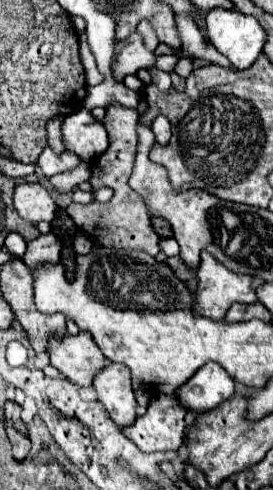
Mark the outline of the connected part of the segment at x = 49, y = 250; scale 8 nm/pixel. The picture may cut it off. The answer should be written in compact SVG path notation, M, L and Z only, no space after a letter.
M48 233L48 235L40 235L38 239L28 243L28 251L22 259L30 269L34 269L42 263L58 263L60 251L62 251L62 245L60 245L58 237L54 233Z

